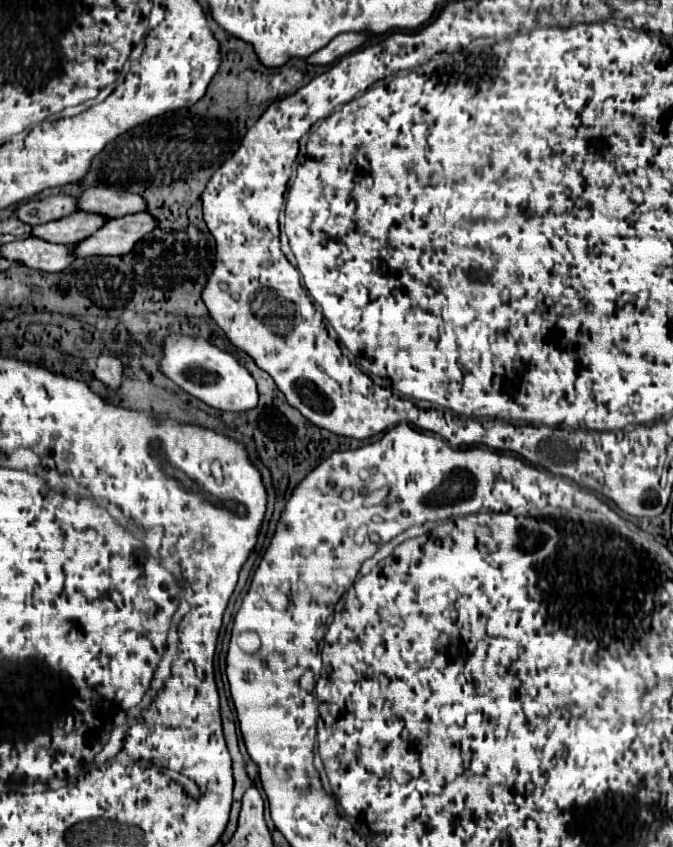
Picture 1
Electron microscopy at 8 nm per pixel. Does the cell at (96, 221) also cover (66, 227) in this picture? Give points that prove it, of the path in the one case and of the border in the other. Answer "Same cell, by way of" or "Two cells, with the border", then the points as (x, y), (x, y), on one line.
Same cell, by way of (80, 225)

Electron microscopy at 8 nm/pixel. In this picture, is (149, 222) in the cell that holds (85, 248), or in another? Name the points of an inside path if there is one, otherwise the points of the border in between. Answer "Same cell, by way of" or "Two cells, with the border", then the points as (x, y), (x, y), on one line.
Same cell, by way of (118, 242)

